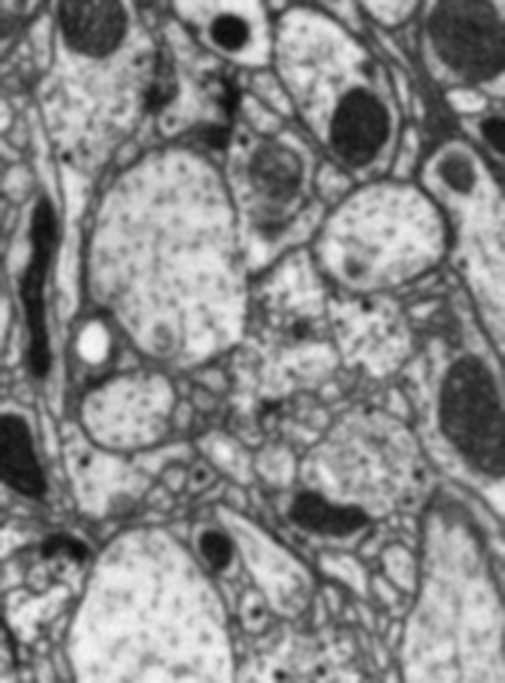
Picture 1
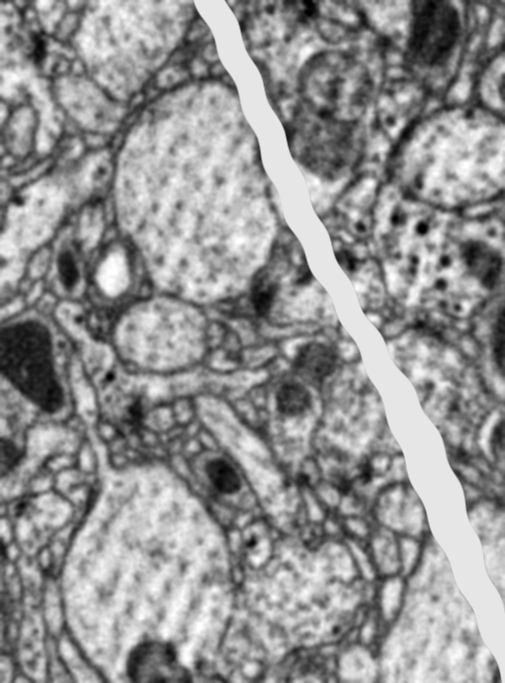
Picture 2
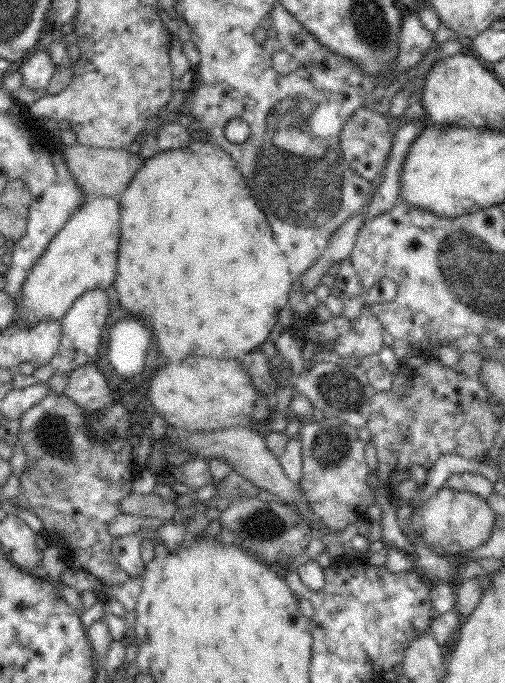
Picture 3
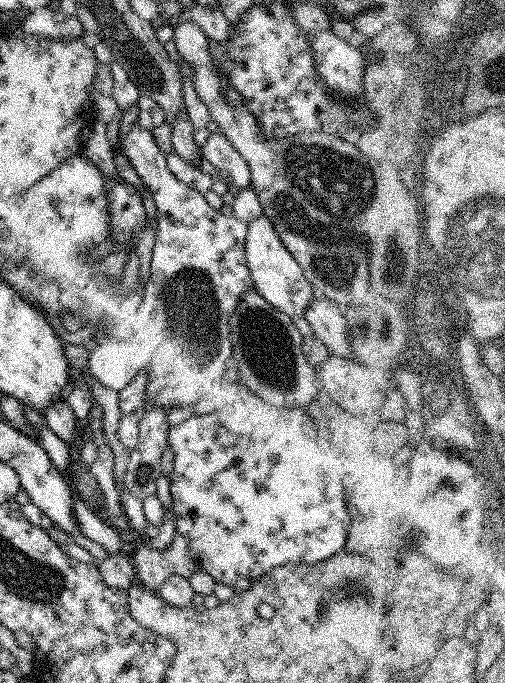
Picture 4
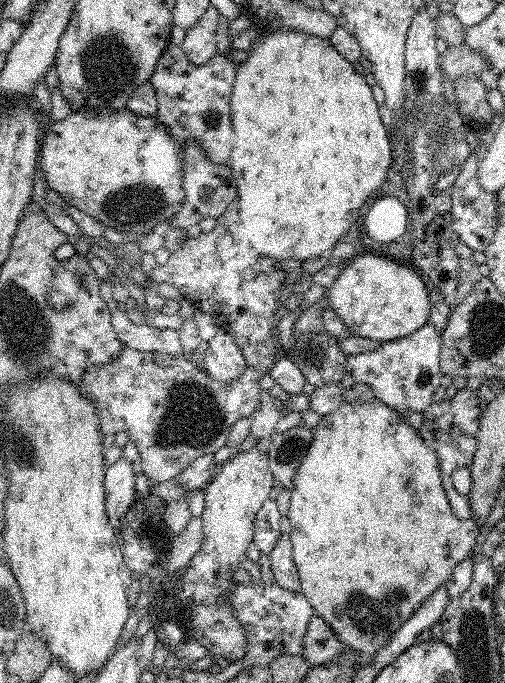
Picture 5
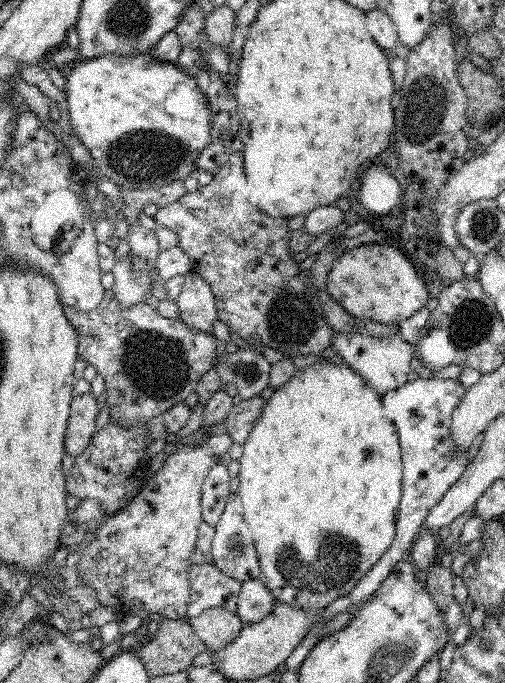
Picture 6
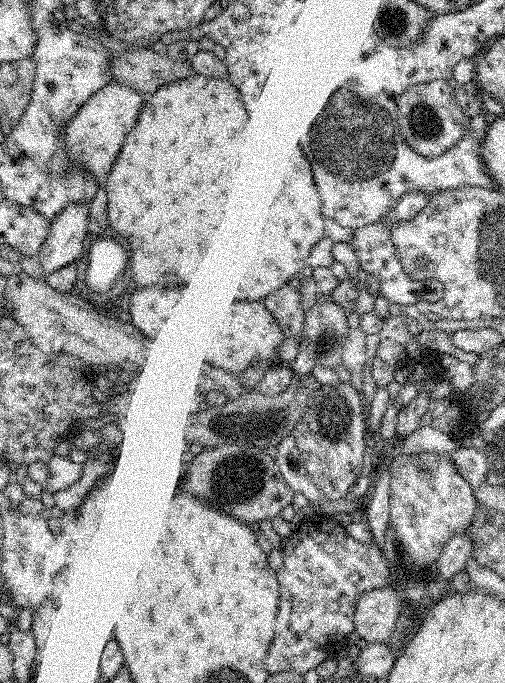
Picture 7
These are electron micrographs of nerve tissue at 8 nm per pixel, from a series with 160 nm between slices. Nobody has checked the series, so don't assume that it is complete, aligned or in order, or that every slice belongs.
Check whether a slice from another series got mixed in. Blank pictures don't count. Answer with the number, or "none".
4

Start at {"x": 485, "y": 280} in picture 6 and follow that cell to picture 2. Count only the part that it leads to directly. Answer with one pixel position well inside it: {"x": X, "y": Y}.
{"x": 31, "y": 221}

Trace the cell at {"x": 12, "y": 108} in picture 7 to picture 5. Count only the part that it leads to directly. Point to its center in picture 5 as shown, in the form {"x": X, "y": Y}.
{"x": 470, "y": 93}

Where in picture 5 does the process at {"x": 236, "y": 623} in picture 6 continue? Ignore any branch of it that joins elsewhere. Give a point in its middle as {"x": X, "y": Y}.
{"x": 287, "y": 673}

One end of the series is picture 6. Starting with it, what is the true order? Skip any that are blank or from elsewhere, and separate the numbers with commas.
6, 5, 1, 2, 3, 7

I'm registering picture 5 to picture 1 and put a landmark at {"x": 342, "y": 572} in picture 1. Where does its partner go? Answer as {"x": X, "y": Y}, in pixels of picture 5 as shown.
{"x": 176, "y": 495}

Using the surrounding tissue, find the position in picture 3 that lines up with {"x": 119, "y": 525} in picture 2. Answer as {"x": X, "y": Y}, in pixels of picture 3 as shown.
{"x": 185, "y": 579}

